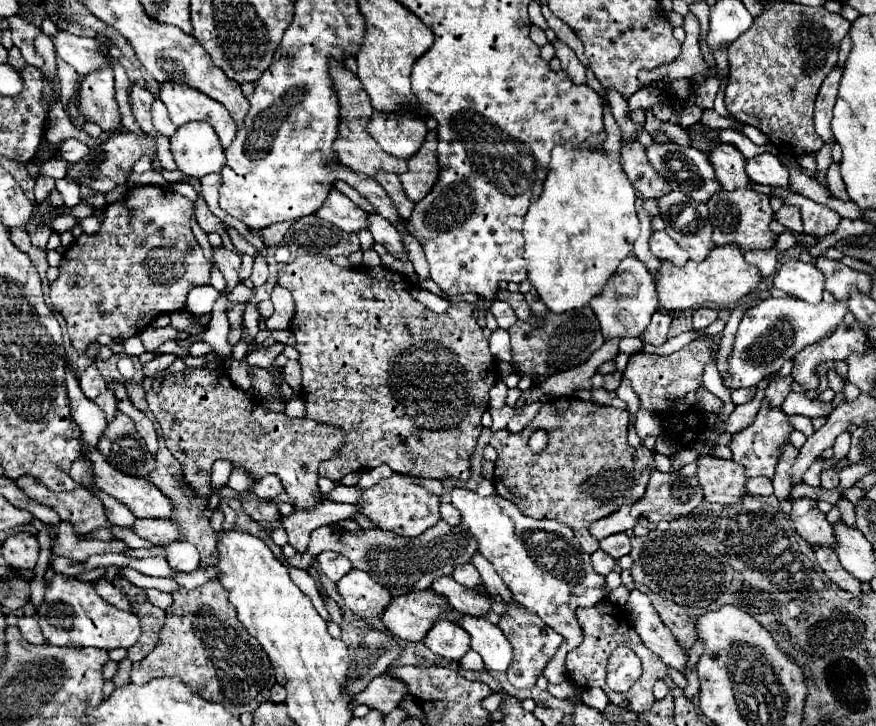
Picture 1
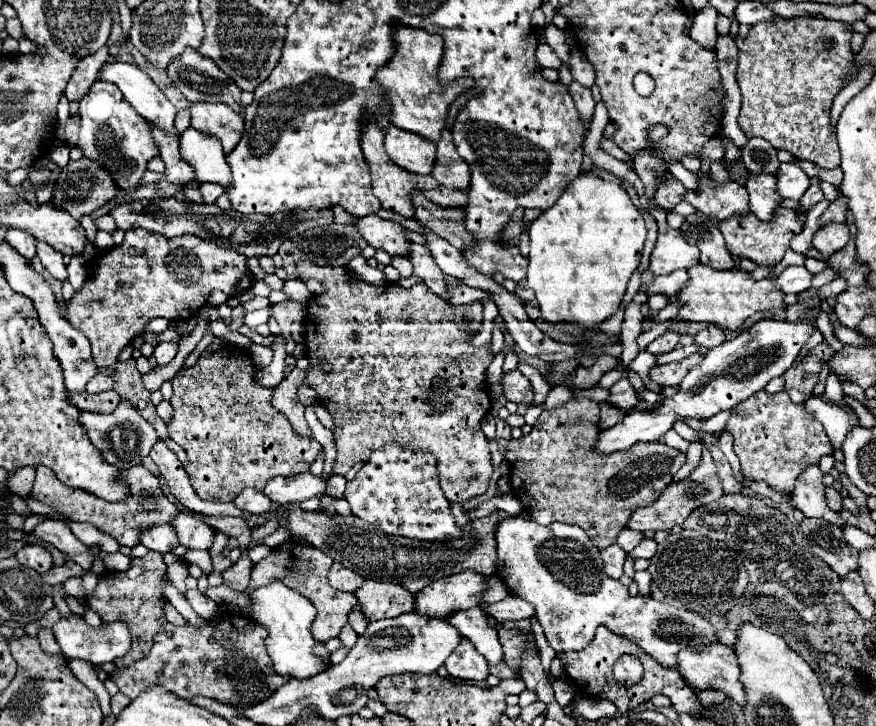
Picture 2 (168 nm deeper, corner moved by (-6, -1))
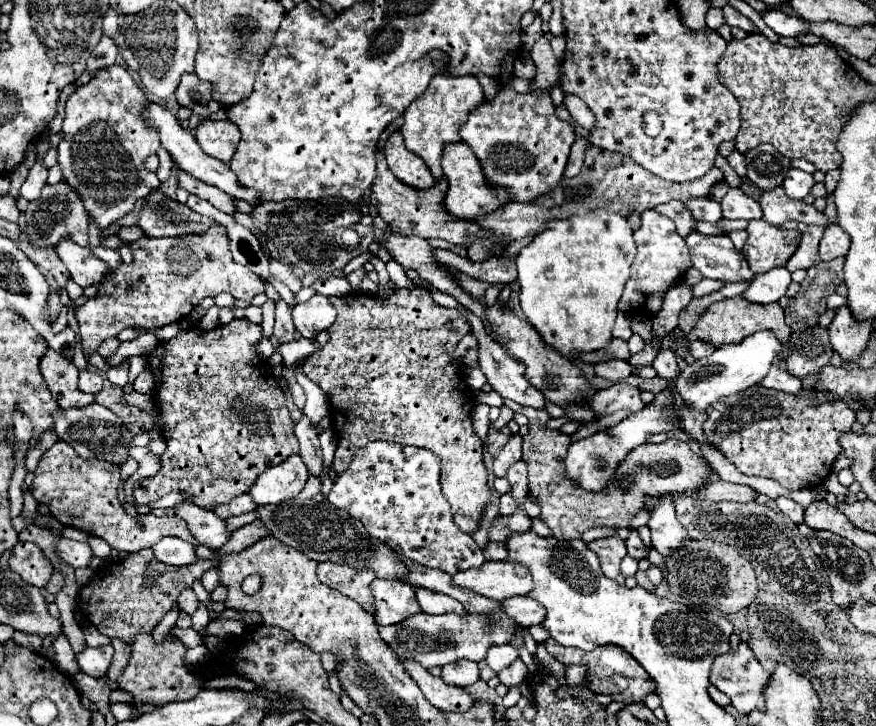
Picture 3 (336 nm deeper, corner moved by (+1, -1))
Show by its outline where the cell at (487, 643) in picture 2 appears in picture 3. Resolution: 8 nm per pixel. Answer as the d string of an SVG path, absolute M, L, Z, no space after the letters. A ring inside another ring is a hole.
M416 589L416 599L418 599L418 605L422 607L424 613L430 613L430 615L442 615L442 613L464 613L464 607L460 601L454 601L452 597L448 595L442 595L442 593L436 593L436 591L430 591L430 589Z

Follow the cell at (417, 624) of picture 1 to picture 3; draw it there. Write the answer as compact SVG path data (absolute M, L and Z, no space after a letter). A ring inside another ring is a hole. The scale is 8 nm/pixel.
M486 561L478 569L456 573L452 581L496 601L528 595L534 589L530 571L524 565L510 561Z

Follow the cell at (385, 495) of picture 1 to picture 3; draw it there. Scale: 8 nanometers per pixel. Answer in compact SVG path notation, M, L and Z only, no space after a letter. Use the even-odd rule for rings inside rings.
M376 441L366 445L366 449L360 449L346 471L338 475L338 479L332 485L332 491L328 495L328 501L344 511L348 511L354 519L362 521L366 531L378 539L380 543L388 545L400 555L406 555L414 559L416 563L430 567L430 569L442 569L450 575L456 575L460 571L468 571L474 567L480 567L486 559L474 539L460 531L458 525L452 519L450 503L442 495L440 489L440 461L434 457L434 453L426 453L426 449L414 449L408 445L394 445L388 441Z

